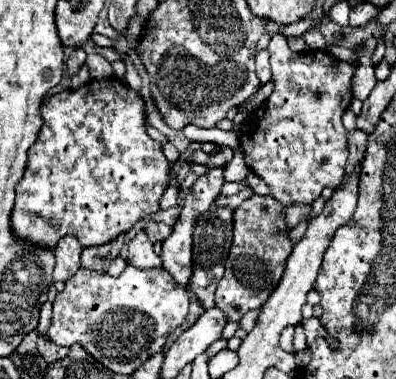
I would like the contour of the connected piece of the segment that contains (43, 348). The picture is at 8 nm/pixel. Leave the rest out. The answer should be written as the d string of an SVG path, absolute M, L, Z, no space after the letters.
M40 336L38 338L38 352L44 356L46 362L54 362L58 358L64 358L68 354L68 348L50 344L50 340L46 340L46 336Z

